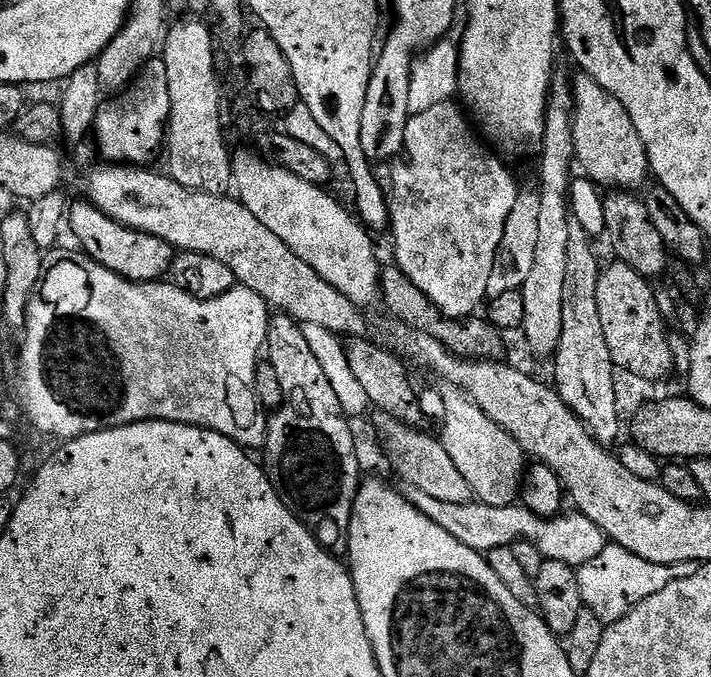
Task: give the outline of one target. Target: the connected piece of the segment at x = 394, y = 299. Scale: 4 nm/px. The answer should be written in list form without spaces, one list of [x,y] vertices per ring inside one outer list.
[[[395,266],[385,267],[380,274],[380,295],[382,304],[388,307],[388,312],[393,316],[393,321],[402,323],[406,327],[422,334],[430,334],[430,338],[438,338],[446,350],[450,350],[456,356],[463,356],[465,360],[494,360],[503,361],[504,340],[499,328],[489,324],[487,319],[469,318],[467,320],[451,320],[437,310],[430,298],[402,274],[402,270]]]

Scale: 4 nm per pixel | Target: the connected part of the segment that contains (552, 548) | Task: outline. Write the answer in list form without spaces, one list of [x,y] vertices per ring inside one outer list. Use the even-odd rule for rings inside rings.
[[[404,484],[402,491],[404,497],[412,503],[430,522],[442,526],[446,534],[454,534],[462,546],[470,546],[470,550],[481,554],[487,554],[492,548],[506,548],[518,540],[525,540],[544,555],[545,560],[557,560],[563,564],[569,564],[571,568],[579,568],[580,565],[590,562],[590,558],[598,558],[606,547],[606,537],[590,518],[580,515],[572,510],[570,514],[561,514],[555,518],[536,516],[529,508],[513,506],[499,508],[498,506],[486,506],[479,502],[470,504],[455,504],[454,502],[442,502],[439,498],[430,498],[423,490]]]

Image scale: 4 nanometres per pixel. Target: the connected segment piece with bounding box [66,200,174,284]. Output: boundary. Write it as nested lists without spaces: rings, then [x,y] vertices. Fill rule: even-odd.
[[[82,200],[67,209],[67,227],[72,227],[76,240],[81,244],[83,255],[89,256],[94,262],[106,266],[114,274],[131,280],[133,284],[150,284],[160,282],[172,271],[174,249],[157,236],[145,232],[135,232],[111,220],[100,208]]]

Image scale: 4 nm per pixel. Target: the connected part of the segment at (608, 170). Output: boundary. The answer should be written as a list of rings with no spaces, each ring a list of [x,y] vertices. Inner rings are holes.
[[[583,74],[577,77],[572,80],[572,93],[576,103],[572,118],[575,163],[579,167],[581,164],[584,167],[583,175],[601,189],[643,189],[649,183],[647,180],[650,180],[648,155],[646,146],[642,146],[642,138],[638,138],[638,130],[634,130],[634,122],[630,122],[630,114],[626,114],[626,106],[622,106],[622,102],[618,102],[614,94],[602,90],[602,86],[594,82],[594,78]]]

